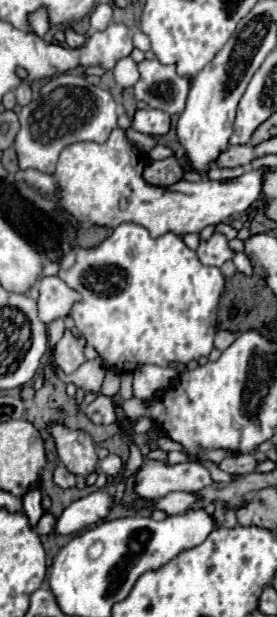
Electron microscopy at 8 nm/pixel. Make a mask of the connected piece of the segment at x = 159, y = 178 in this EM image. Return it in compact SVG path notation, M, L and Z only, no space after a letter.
M166 158L166 160L158 160L146 166L144 170L144 178L150 184L156 186L170 186L174 182L178 182L182 178L182 168L180 168L180 158Z

